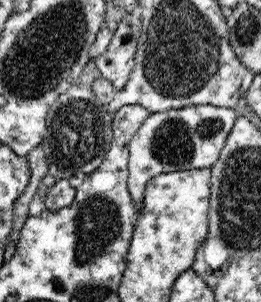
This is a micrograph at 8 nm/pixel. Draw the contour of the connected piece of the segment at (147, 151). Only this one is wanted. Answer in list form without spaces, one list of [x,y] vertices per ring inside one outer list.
[[[210,105],[154,112],[143,121],[128,146],[128,187],[135,206],[141,208],[145,184],[158,174],[211,168],[219,158],[237,114],[234,109]]]

